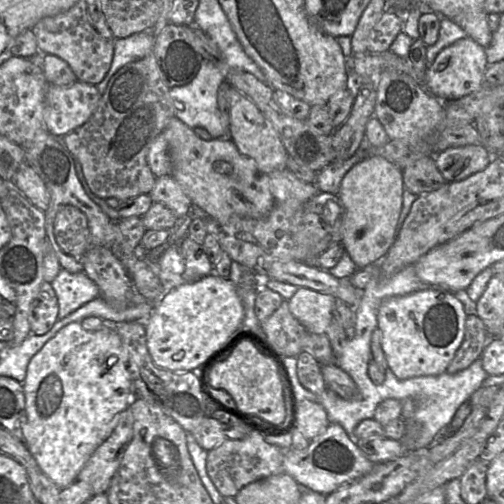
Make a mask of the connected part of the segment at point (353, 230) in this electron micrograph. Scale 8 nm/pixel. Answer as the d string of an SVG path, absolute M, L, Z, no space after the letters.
M380 156L362 160L344 176L339 192L344 206L341 244L356 269L381 261L388 252L396 237L404 190L402 170Z

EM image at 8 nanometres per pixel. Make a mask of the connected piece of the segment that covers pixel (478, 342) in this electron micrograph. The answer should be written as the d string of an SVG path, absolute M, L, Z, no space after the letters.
M476 314L467 315L463 341L445 372L457 373L467 368L476 359L480 359L488 341L489 337L483 321Z

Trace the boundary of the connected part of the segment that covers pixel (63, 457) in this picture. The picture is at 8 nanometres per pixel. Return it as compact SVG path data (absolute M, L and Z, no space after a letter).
M72 322L61 328L57 334L48 340L41 350L32 357L28 364L26 378L22 384L25 394L26 409L26 416L24 417L23 424L23 443L25 443L38 466L48 478L61 489L69 487L78 481L77 477L89 458L112 434L118 417L130 406L131 400L134 397L133 384L127 361L127 352L122 339L115 327L111 324L106 323L104 327L97 331L89 331L84 329L80 322Z

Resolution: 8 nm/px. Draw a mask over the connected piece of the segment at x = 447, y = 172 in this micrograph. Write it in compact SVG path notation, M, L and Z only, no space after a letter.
M484 145L449 147L436 154L436 166L448 183L461 181L486 168L497 159Z

